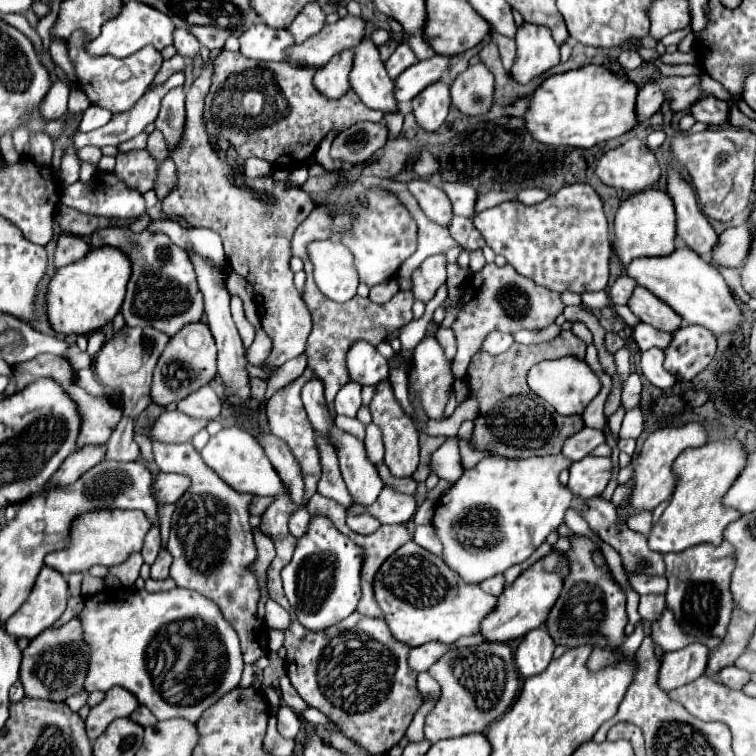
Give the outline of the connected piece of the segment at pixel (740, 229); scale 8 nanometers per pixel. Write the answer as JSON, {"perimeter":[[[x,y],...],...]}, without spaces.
{"perimeter":[[[749,223],[725,229],[719,235],[715,249],[711,249],[711,263],[719,267],[739,267],[747,257],[753,233],[755,229]]]}

